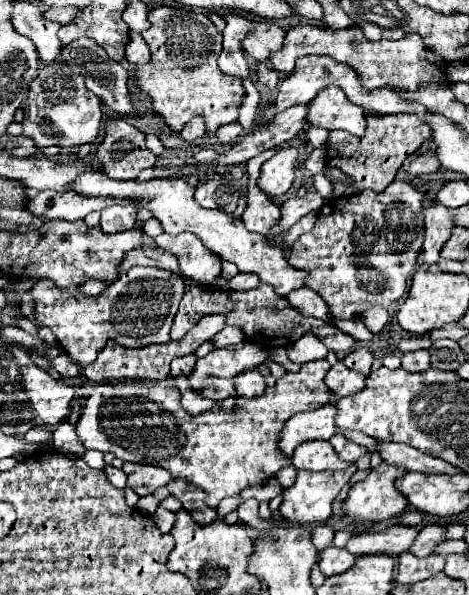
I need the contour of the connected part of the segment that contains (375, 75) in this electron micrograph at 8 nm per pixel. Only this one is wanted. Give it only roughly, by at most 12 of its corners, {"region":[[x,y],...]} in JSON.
{"region":[[291,26],[269,56],[281,74],[307,54],[351,66],[371,92],[415,90],[447,62],[417,34],[369,42],[359,28]]}

